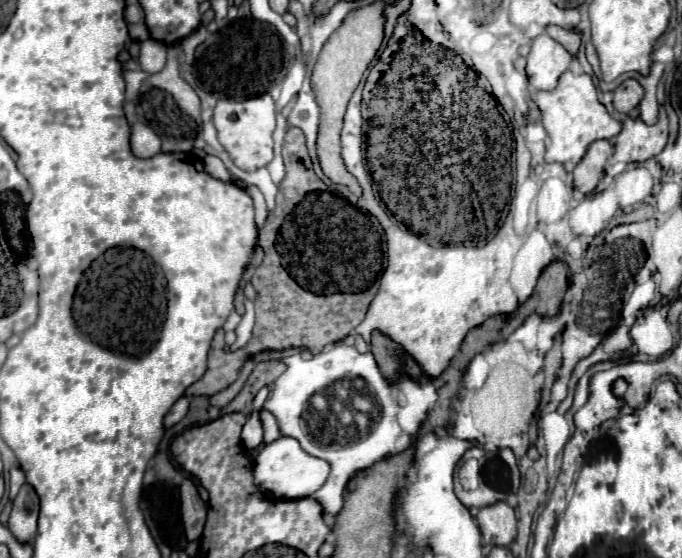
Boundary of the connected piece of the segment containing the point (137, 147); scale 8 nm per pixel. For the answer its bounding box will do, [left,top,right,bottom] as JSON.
[130,124,160,158]

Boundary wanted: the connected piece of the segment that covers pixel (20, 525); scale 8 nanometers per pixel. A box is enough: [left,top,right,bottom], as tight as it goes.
[8,484,38,542]

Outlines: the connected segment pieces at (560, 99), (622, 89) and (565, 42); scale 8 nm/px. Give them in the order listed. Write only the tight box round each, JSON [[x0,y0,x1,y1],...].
[[534,70,622,164],[614,78,644,114],[546,26,582,58]]

